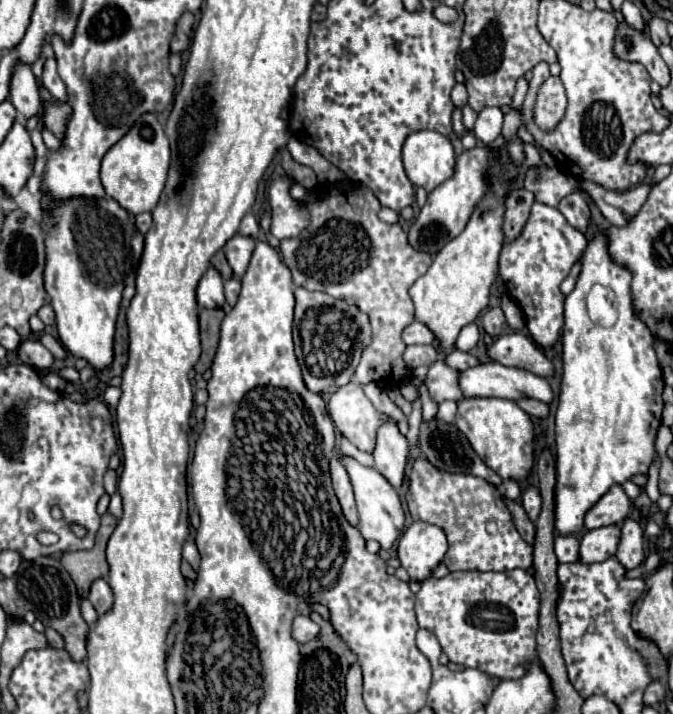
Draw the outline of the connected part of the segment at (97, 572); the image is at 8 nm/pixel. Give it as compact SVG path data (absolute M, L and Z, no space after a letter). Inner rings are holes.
M110 513L102 515L102 525L96 535L96 545L90 551L70 551L62 555L62 565L74 579L78 587L78 595L82 599L88 597L92 581L108 575L108 563L106 563L106 543L116 527L116 517Z

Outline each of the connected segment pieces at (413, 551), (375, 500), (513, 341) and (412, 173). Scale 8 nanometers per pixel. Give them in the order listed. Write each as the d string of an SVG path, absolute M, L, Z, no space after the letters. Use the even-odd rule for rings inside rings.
M414 521L398 539L398 559L408 571L410 581L426 581L442 563L448 549L446 535L440 527Z
M340 455L340 461L346 467L352 487L354 487L354 497L356 497L358 515L360 515L358 529L362 537L378 541L382 549L390 549L404 529L404 509L402 509L396 489L390 485L390 481L382 473L376 471L376 467L360 465L354 457L348 457L348 455Z
M512 331L496 337L486 353L492 361L498 361L506 367L526 369L540 377L550 377L554 373L552 363L538 349L538 345L520 331Z
M422 129L406 137L402 147L402 161L408 179L428 193L442 185L454 173L454 149L448 137L438 131Z

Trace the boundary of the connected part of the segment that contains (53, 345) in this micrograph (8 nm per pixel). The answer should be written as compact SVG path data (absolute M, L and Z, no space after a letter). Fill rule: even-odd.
M44 333L42 335L42 339L40 339L40 343L56 357L56 359L60 359L60 361L64 361L66 359L66 349L52 337L52 335L48 335L48 333Z

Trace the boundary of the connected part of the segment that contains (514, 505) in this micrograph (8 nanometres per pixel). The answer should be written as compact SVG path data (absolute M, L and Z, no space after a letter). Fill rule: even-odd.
M506 499L506 505L510 507L510 511L512 511L512 515L514 515L514 525L516 525L516 529L520 531L522 539L526 539L526 543L532 545L532 543L534 543L534 537L536 537L536 529L534 529L532 519L526 515L522 503L520 503L520 501L510 501L510 499Z

